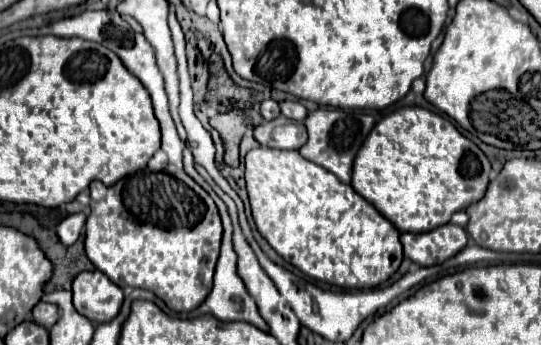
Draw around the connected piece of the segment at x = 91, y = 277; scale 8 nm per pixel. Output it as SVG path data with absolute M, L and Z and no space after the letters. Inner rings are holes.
M81 272L73 282L73 304L91 322L111 322L123 302L123 290L103 272Z

